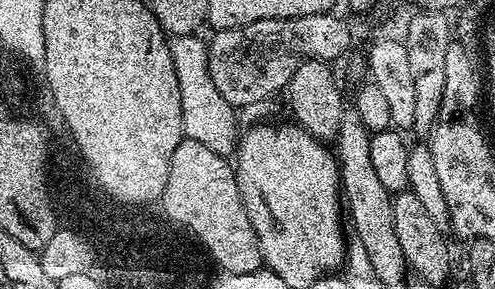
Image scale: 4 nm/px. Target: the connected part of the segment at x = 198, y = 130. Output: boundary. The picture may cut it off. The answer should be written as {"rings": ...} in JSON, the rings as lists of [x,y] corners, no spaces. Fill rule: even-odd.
{"rings":[[[192,35],[189,37],[171,37],[169,44],[173,55],[173,67],[177,71],[177,83],[181,87],[181,123],[183,124],[183,135],[186,140],[205,143],[209,151],[217,151],[217,155],[230,158],[237,148],[237,109],[230,105],[213,87],[213,79],[209,75],[209,59],[207,58],[208,42],[202,41],[202,36]]]}

